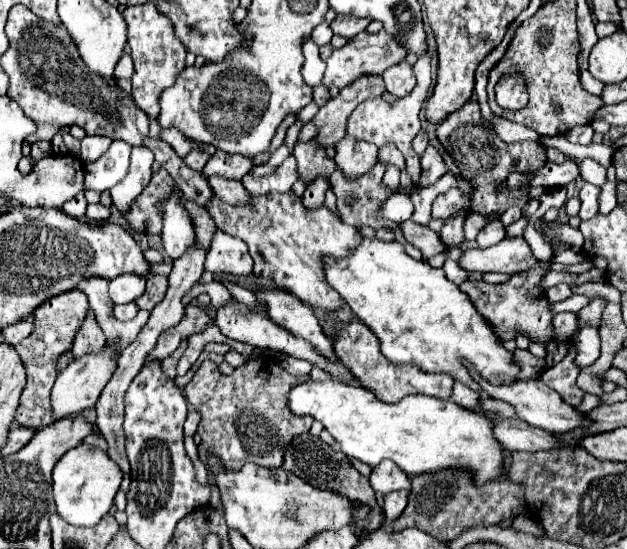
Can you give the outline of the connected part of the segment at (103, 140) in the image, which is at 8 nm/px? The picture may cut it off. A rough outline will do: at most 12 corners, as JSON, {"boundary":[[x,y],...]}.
{"boundary":[[108,136],[82,140],[84,162],[98,160],[112,144]]}

